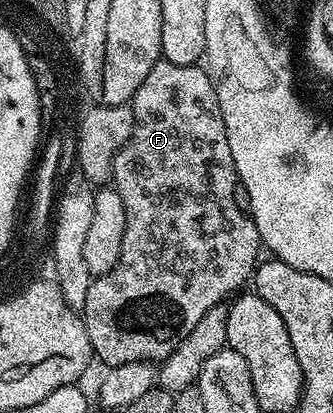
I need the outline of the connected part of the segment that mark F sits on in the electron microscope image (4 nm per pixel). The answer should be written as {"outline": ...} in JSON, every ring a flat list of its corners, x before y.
{"outline":[[160,58,153,66,153,70,145,74,145,82,141,82,129,107,135,115,135,125,127,141,119,147,111,167,113,186,121,194,121,202,125,202,125,238,121,238,121,258,117,258,117,266,113,266,113,270,92,279,89,294,85,294,85,306,81,310,81,319,91,343,92,353,98,359,100,356,107,366,142,360,163,361,179,345,180,340,186,338,189,330,193,330,193,326,197,326,197,322,205,318,209,309,222,305,228,297,244,287,242,284,246,280,248,283,252,279,257,261,260,259,259,252,261,253,257,226,251,221,250,215,237,206,237,201,233,198,233,190,237,186,235,163,233,154,229,154,229,138,225,134,221,106,217,102,217,94,210,75,202,67,193,64,174,64]]}

